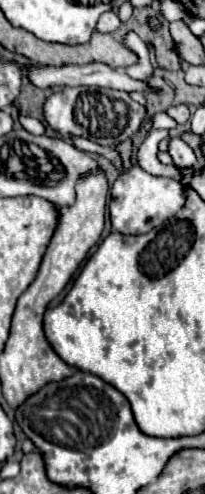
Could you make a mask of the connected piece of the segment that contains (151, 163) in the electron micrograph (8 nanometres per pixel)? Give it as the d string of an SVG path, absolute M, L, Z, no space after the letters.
M154 129L152 133L150 133L150 137L140 145L140 149L138 149L138 153L136 153L136 157L138 157L138 165L144 169L144 171L148 171L148 173L152 173L152 175L162 175L162 177L170 177L170 179L182 179L182 171L180 171L180 175L178 175L178 169L174 167L174 165L162 165L160 161L158 161L158 157L156 157L156 153L158 153L158 143L160 143L160 139L164 139L166 137L166 131L164 129Z

